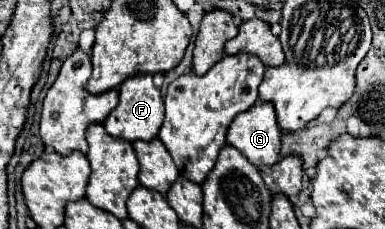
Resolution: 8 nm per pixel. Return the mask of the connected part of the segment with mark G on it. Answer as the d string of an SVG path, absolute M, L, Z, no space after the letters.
M258 102L234 118L226 142L238 148L254 166L262 168L278 162L280 134L272 102Z

